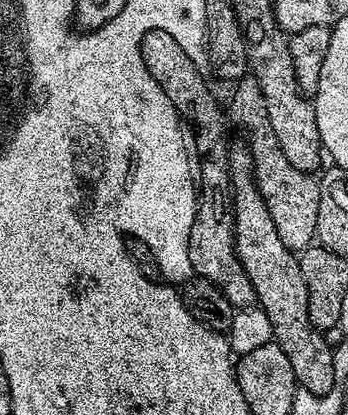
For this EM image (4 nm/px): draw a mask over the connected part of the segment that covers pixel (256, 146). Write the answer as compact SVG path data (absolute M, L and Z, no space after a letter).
M246 77L242 99L238 99L238 107L228 107L228 115L250 134L248 146L254 156L254 182L258 185L259 193L266 199L266 208L276 225L276 233L280 233L280 241L284 241L290 251L305 251L315 242L318 233L319 180L309 171L296 169L296 165L291 165L288 157L284 157L284 149L280 149L276 133L272 133L272 121L268 121L268 105L264 105L264 93L260 93L260 85L253 77Z

